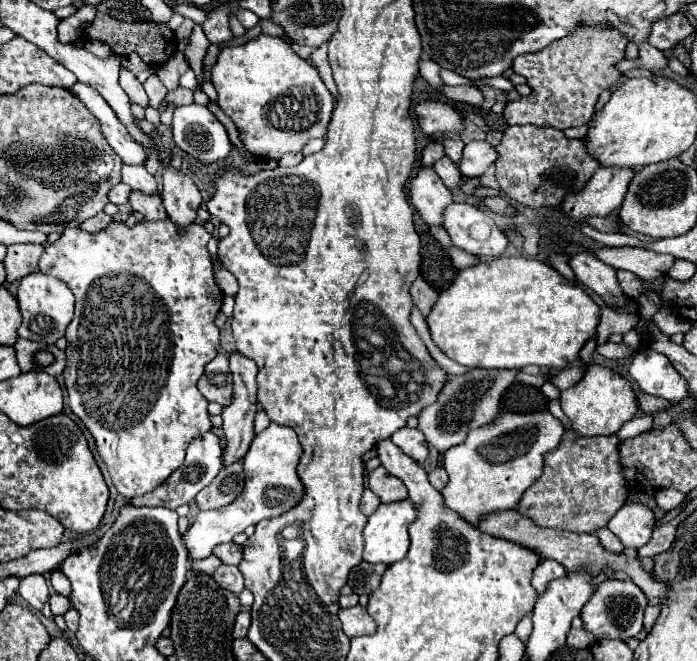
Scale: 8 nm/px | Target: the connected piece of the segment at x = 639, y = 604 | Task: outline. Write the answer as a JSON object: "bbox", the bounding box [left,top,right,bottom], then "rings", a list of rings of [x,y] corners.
{"bbox":[581,580,647,638],"rings":[[[605,580],[597,586],[591,600],[581,610],[581,620],[585,628],[595,638],[631,638],[643,630],[643,612],[647,608],[645,594],[631,580]]]}

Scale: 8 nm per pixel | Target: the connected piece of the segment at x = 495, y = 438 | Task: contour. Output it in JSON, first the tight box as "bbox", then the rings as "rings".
{"bbox":[441,412,565,526],"rings":[[[533,412],[533,414],[501,414],[491,424],[475,428],[469,432],[467,440],[459,446],[453,446],[445,452],[445,470],[449,474],[447,486],[441,490],[445,508],[455,510],[467,524],[479,526],[479,522],[493,512],[501,512],[503,508],[515,508],[521,494],[537,480],[543,472],[543,454],[557,448],[565,430],[561,422],[551,416],[551,412]]]}

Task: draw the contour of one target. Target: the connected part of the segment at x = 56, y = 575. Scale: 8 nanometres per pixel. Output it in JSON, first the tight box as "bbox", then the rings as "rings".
{"bbox":[50,570,72,598],"rings":[[[54,570],[53,572],[50,572],[50,574],[50,583],[54,590],[68,598],[72,590],[67,577],[61,572],[61,570]]]}

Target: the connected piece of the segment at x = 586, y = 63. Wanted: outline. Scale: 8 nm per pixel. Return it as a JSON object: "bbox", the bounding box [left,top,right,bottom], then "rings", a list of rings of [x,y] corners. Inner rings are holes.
{"bbox":[503,24,627,130],"rings":[[[581,24],[573,30],[573,36],[555,40],[549,44],[549,48],[543,48],[537,54],[517,56],[511,68],[515,74],[521,74],[527,80],[533,92],[517,102],[507,102],[503,112],[505,120],[511,126],[531,124],[557,130],[587,124],[595,114],[599,94],[623,76],[615,64],[625,58],[627,44],[627,36],[609,24],[605,28],[591,28],[587,24]]]}

